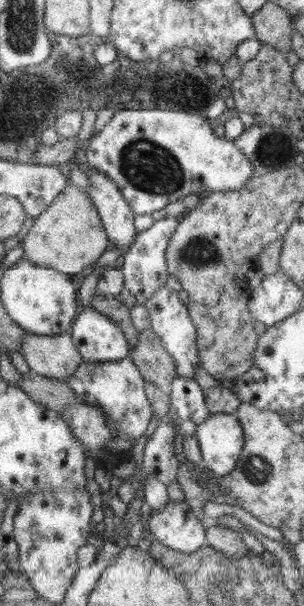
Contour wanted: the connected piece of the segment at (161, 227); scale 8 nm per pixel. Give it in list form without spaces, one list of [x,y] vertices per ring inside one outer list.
[[[166,216],[157,220],[152,227],[137,232],[135,240],[129,249],[124,251],[124,264],[122,265],[123,284],[136,299],[136,303],[144,305],[146,300],[162,286],[166,286],[169,277],[165,253],[172,234],[176,231],[178,218]]]

